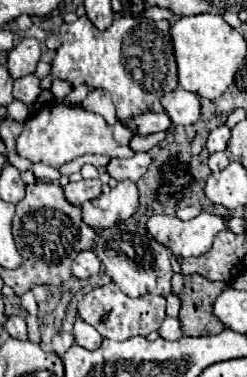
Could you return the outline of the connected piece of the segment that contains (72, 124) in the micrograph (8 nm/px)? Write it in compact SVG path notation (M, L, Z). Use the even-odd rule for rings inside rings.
M45 104L45 108L29 116L17 138L17 152L31 162L41 162L53 168L61 168L83 154L105 154L109 158L131 158L135 154L129 146L121 146L113 140L113 128L99 114L67 104Z

